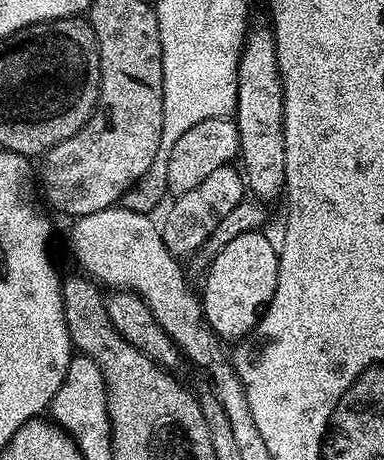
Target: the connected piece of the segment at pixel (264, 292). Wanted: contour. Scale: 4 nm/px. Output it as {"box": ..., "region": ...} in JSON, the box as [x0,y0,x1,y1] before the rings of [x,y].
{"box":[202,231,279,343],"region":[[[264,231],[238,235],[238,239],[230,239],[226,247],[218,250],[214,260],[207,266],[204,295],[202,293],[204,318],[218,338],[235,343],[251,333],[278,287],[279,266],[277,246],[274,241],[272,245]]]}

